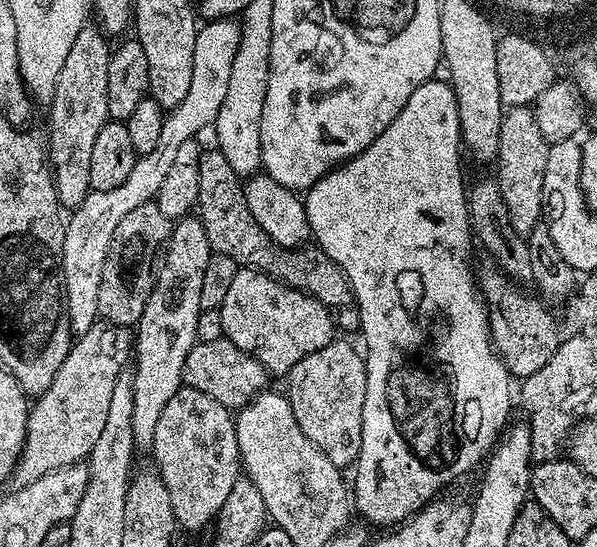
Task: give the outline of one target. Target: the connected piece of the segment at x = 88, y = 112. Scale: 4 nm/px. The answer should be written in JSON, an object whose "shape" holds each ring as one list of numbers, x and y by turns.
{"shape":[[97,25,83,26,82,31,76,36,76,44,72,44,72,49,69,50,68,56,64,60,64,68,60,68,60,76,56,80,54,95,48,103,48,109,50,109,48,162,52,167,54,191,58,194,58,204,62,208,79,206,91,191,88,164,92,158,92,144,96,144,96,136,100,133,100,128,104,128,104,124,110,118,108,112,108,64,110,63,112,46,111,43,106,42,109,42,107,35,103,34]]}

